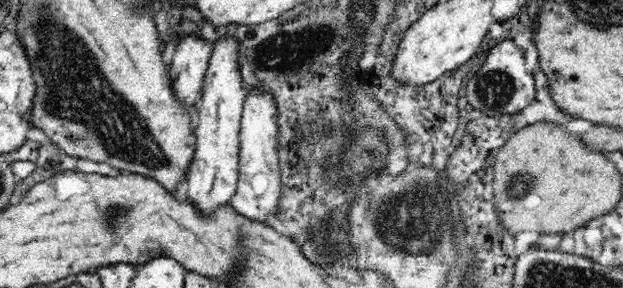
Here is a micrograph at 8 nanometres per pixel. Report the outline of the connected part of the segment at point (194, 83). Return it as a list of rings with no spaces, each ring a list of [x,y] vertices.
[[[198,34],[177,36],[176,52],[170,64],[170,76],[176,96],[190,110],[199,102],[206,69],[213,49],[210,41]]]

